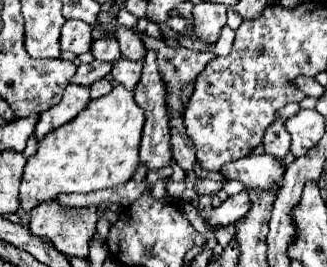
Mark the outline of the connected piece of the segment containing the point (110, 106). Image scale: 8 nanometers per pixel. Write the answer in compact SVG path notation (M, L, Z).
M123 85L113 87L105 97L93 99L89 107L67 125L47 133L37 153L27 161L21 179L19 207L31 211L43 201L61 193L91 193L127 183L139 165L139 141L145 113L133 101L133 93Z

